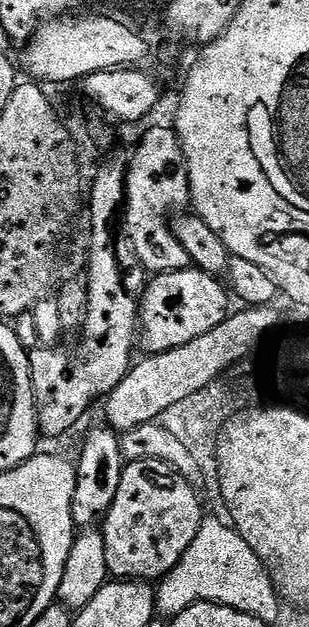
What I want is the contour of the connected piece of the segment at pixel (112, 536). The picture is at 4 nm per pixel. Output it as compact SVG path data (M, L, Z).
M133 460L124 467L117 498L101 520L105 562L112 577L158 582L181 562L189 542L197 538L205 519L196 485L181 478L161 460Z

